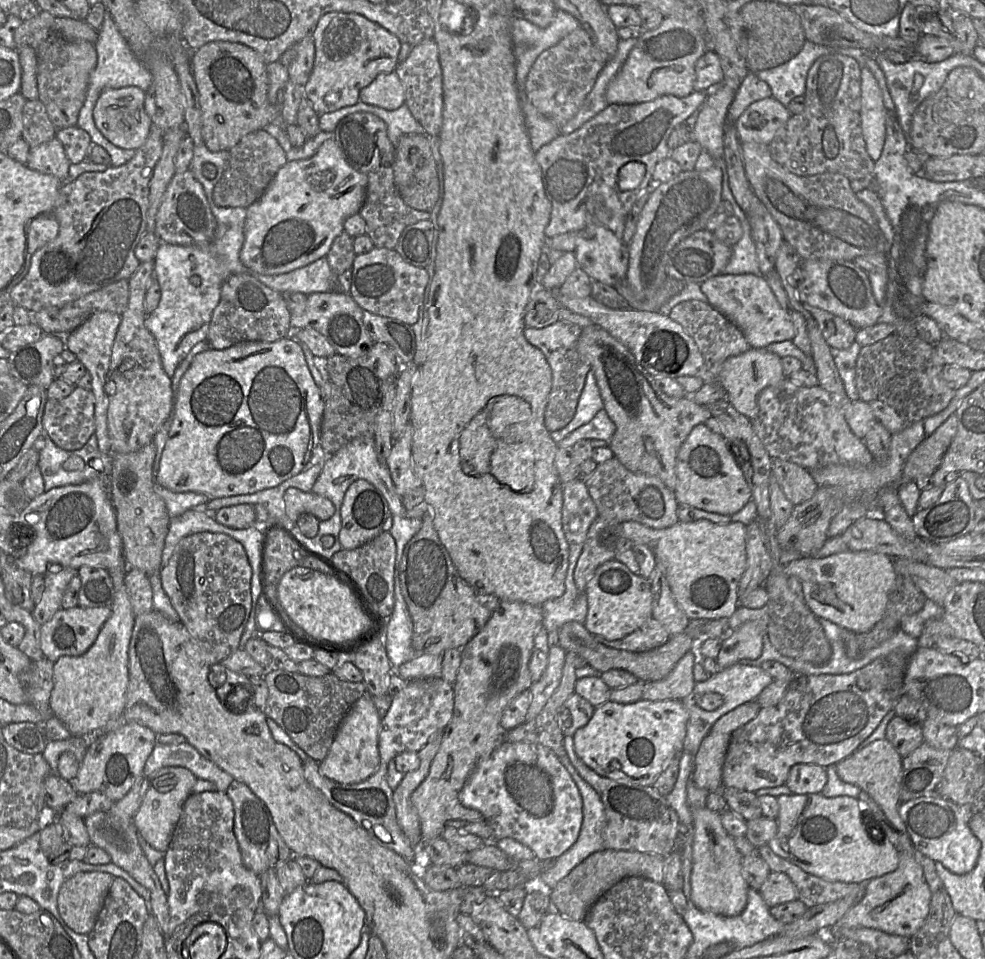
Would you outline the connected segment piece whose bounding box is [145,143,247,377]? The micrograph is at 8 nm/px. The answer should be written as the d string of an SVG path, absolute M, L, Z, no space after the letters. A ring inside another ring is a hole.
M205 143L195 145L189 170L203 186L208 204L217 226L213 241L206 247L180 246L161 243L153 260L154 277L161 289L158 307L147 314L145 326L154 336L163 368L172 377L190 350L199 342L207 340L212 313L220 301L223 283L232 275L247 273L240 261L240 250L244 241L246 208L219 207L214 203L213 190L229 161L229 151L211 152ZM206 163L216 167L212 179L205 178L202 168Z

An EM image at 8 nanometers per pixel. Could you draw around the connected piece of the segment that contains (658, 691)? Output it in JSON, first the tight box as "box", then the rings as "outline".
{"box":[642,651,698,700],"outline":[[[689,651],[663,679],[645,682],[642,692],[643,700],[681,700],[691,695],[696,681],[693,667],[698,660],[697,652]]]}

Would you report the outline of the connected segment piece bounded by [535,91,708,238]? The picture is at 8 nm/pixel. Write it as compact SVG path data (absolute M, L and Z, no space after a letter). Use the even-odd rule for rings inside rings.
M693 91L686 97L663 95L648 102L609 104L579 129L567 135L559 134L537 150L535 158L541 167L545 195L552 206L545 237L583 230L586 201L593 196L600 197L611 212L626 217L637 198L652 187L656 164L669 157L667 141L671 132L702 106L707 93ZM635 161L645 165L645 176L637 188L621 191L617 185L618 172L626 163Z

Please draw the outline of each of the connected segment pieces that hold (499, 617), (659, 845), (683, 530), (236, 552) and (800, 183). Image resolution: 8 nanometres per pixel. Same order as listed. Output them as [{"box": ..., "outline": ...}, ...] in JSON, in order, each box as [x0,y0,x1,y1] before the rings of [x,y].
[{"box":[411,601,542,842],"outline":[[[500,601],[483,629],[461,649],[461,664],[453,684],[452,718],[426,778],[411,795],[420,820],[422,842],[441,836],[449,820],[485,820],[478,810],[461,804],[459,793],[477,765],[501,742],[500,721],[509,703],[533,683],[528,663],[542,621],[542,606]]]},{"box":[563,736,680,856],"outline":[[[564,736],[563,746],[571,764],[579,775],[595,789],[602,800],[605,809],[604,848],[668,856],[675,848],[680,821],[666,798],[652,786],[621,784],[600,776],[578,757],[571,736]]]},{"box":[622,519,747,620],"outline":[[[702,519],[678,521],[665,529],[652,529],[635,521],[622,523],[630,544],[649,547],[666,568],[667,580],[677,604],[690,620],[730,618],[740,606],[738,588],[744,574],[747,526],[741,522],[716,524]]]},{"box":[160,532,252,666],"outline":[[[199,532],[182,538],[167,564],[160,570],[162,587],[178,613],[180,622],[207,653],[210,666],[222,662],[240,648],[239,642],[251,612],[252,568],[244,547],[223,533]]]},{"box":[742,142,888,261],"outline":[[[744,142],[742,143],[742,153],[745,166],[746,177],[749,181],[749,184],[754,191],[755,195],[759,200],[765,205],[767,210],[773,216],[775,221],[779,224],[783,239],[785,242],[789,243],[800,255],[802,260],[844,260],[844,261],[853,261],[858,256],[875,254],[875,253],[884,253],[888,258],[888,243],[884,237],[883,232],[881,231],[877,219],[875,218],[871,208],[865,204],[863,201],[859,200],[856,193],[853,192],[850,180],[842,174],[826,172],[822,174],[812,175],[812,176],[797,176],[786,170],[778,162],[776,162],[771,154],[769,145],[764,145],[756,142]]]}]

